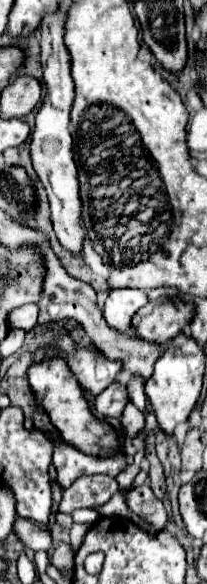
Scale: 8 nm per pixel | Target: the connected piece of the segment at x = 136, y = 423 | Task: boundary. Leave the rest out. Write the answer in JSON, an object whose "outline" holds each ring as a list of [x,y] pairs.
{"outline":[[[129,401],[122,413],[121,423],[127,430],[124,442],[124,452],[128,457],[133,457],[137,452],[133,440],[137,433],[144,428],[145,417],[131,401]]]}

